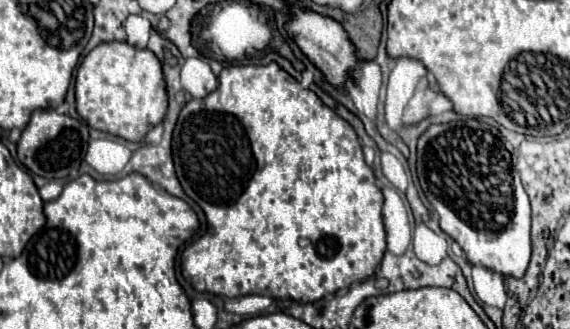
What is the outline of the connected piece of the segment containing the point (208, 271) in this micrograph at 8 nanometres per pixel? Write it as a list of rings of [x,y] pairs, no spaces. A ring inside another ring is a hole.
[[[276,62],[266,66],[226,66],[220,72],[220,86],[212,94],[202,100],[190,100],[182,114],[178,116],[174,138],[172,138],[172,154],[176,164],[176,176],[184,188],[184,192],[204,210],[208,224],[212,226],[212,234],[200,238],[200,244],[190,244],[182,252],[182,276],[188,284],[192,284],[198,292],[216,294],[222,298],[238,298],[248,294],[264,294],[272,298],[290,298],[302,304],[316,302],[328,294],[338,292],[340,288],[348,288],[354,280],[366,280],[374,276],[376,266],[380,266],[382,256],[386,252],[386,230],[382,222],[382,190],[376,186],[376,176],[372,168],[366,164],[360,140],[354,128],[342,120],[334,110],[322,104],[322,100],[312,92],[304,90],[298,80],[294,80],[286,70],[282,70]]]

